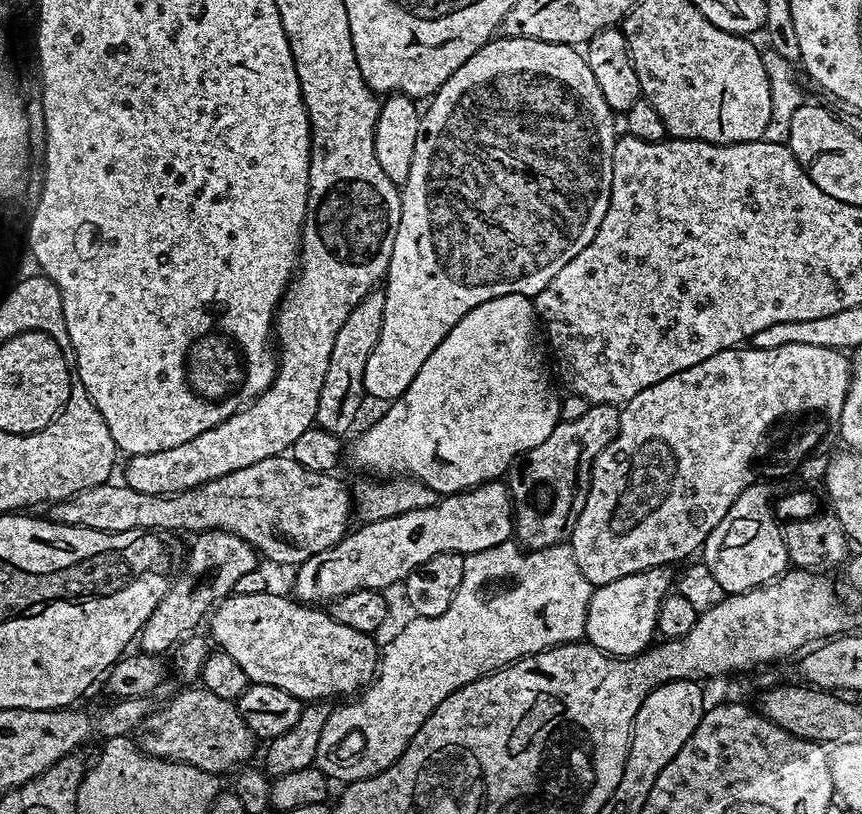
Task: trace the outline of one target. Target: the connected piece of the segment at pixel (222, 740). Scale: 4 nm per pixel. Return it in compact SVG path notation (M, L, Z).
M188 686L169 704L160 709L149 711L148 717L140 723L138 729L138 747L148 756L156 756L160 760L174 760L177 764L189 764L203 772L221 774L231 773L241 766L256 752L258 738L242 722L242 714L238 714L235 703L226 698L218 698L203 686Z

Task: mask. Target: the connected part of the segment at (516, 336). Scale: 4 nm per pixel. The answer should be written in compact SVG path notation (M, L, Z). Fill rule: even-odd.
M506 294L482 302L482 306L474 306L474 310L467 312L450 330L450 334L446 334L446 338L442 338L442 342L436 347L434 354L430 354L430 358L426 358L422 370L418 370L414 382L410 382L408 389L398 399L387 405L388 413L381 420L374 421L357 438L356 445L352 448L352 456L356 459L357 466L365 468L368 472L377 472L376 476L380 478L392 478L397 474L412 477L441 494L465 492L468 488L477 488L480 484L488 483L489 480L500 480L508 469L517 463L518 458L523 457L524 453L534 446L538 446L538 442L546 442L546 438L550 438L550 430L554 430L554 426L561 421L561 397L556 396L557 385L554 383L553 373L550 371L549 365L548 368L544 365L544 356L540 353L539 346L536 345L536 332L538 336L536 306L527 296Z

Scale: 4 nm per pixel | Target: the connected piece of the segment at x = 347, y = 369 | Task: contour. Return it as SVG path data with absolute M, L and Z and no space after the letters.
M374 290L350 310L346 322L338 330L338 338L334 338L334 350L330 350L330 366L326 366L326 382L322 382L322 394L318 394L318 410L316 424L331 436L343 437L344 432L352 428L360 407L366 401L364 391L364 375L366 362L370 362L370 354L378 342L378 334L382 334L384 321L384 294Z

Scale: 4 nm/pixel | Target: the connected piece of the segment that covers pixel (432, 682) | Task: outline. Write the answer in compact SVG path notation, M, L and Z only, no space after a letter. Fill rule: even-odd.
M509 538L498 546L490 546L490 550L467 553L462 586L458 586L458 594L454 594L450 610L446 610L446 614L438 614L438 618L412 618L388 645L383 645L380 667L372 677L372 683L355 698L341 703L344 704L341 708L333 707L329 711L326 726L322 726L315 767L333 781L343 782L364 780L384 772L404 753L414 734L418 734L422 722L426 722L428 715L454 690L472 684L479 676L505 668L523 656L533 656L545 648L557 648L559 644L583 641L588 603L593 591L594 585L582 574L568 542L549 548L522 550L515 539ZM487 580L516 580L516 585L497 596L476 596L476 588L482 587Z

